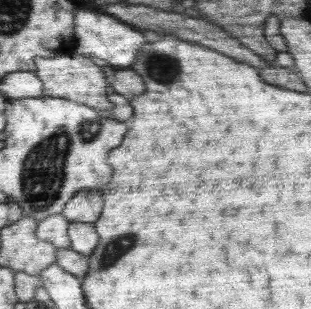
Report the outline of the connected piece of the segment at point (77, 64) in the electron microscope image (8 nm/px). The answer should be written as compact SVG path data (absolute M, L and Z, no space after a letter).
M74 51L71 54L53 58L37 58L35 63L36 71L34 73L37 78L41 79L43 96L77 101L77 104L89 105L98 111L113 108L113 103L107 100L105 74L101 72L101 67L96 65L89 57Z

